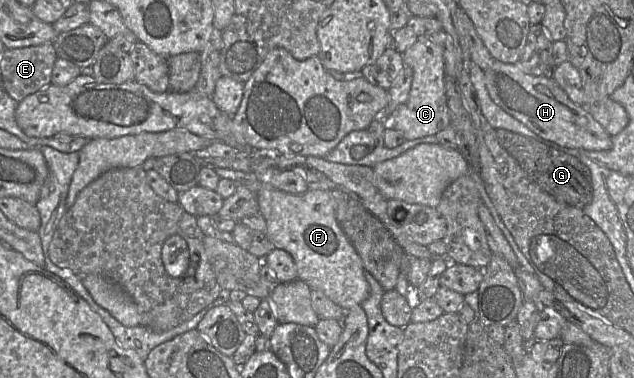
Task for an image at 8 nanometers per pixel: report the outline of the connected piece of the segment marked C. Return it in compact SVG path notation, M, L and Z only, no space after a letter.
M419 36L417 41L403 54L403 62L412 69L412 83L408 100L391 113L387 120L389 126L400 131L406 140L435 136L450 125L450 111L445 92L445 61L440 45L428 36Z

